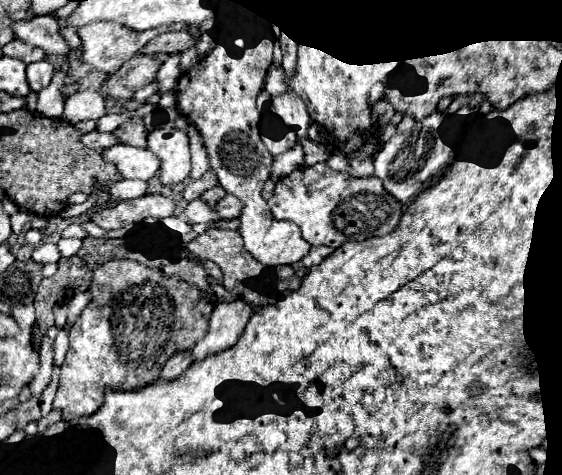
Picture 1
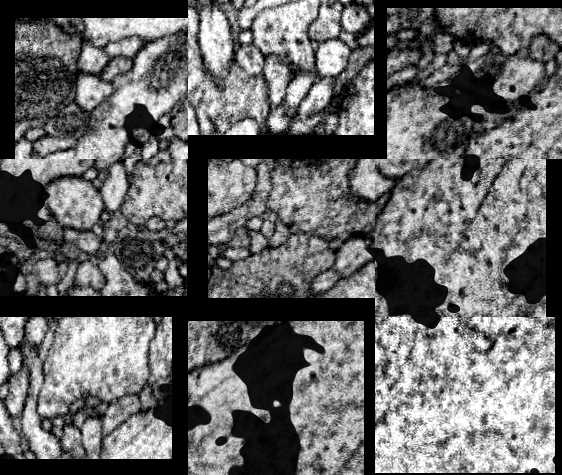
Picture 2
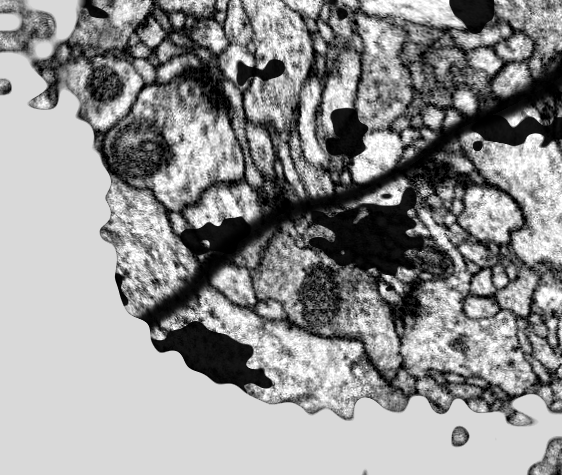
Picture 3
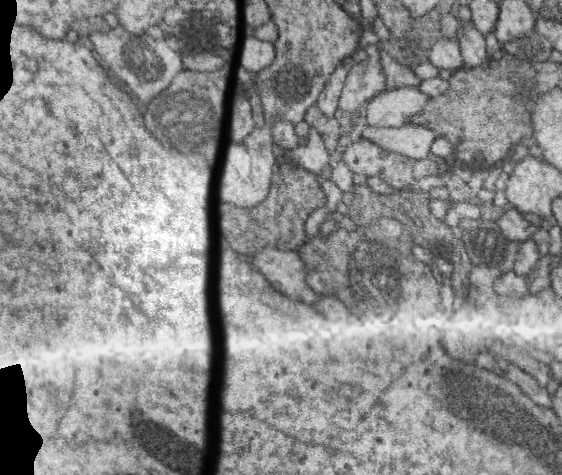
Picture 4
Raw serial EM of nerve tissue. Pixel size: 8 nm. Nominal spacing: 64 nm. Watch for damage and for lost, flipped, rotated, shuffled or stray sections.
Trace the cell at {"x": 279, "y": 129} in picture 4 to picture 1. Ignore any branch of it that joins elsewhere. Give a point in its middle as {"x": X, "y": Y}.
{"x": 229, "y": 207}

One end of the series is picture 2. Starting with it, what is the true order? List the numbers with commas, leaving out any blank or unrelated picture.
2, 3, 4, 1

